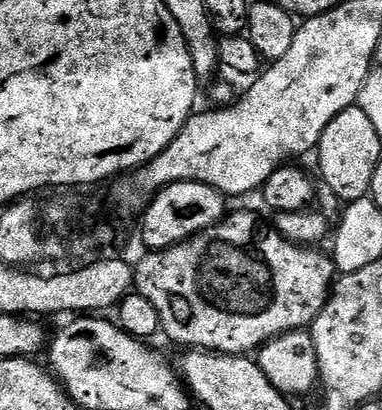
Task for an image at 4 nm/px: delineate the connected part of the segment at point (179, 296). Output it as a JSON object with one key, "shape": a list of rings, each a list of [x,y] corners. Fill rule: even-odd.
{"shape":[[[236,210],[231,214],[232,211],[227,216],[221,218],[215,226],[210,226],[190,236],[186,241],[180,242],[176,246],[168,246],[165,250],[154,250],[145,253],[145,258],[140,263],[135,263],[135,293],[144,296],[154,306],[154,312],[158,314],[163,337],[173,338],[178,345],[184,346],[183,348],[210,350],[217,354],[247,355],[264,343],[276,338],[279,334],[286,334],[289,330],[304,330],[311,323],[312,319],[316,317],[321,306],[324,305],[330,293],[330,287],[333,285],[334,267],[332,259],[327,253],[319,254],[316,251],[318,249],[309,248],[307,245],[299,244],[299,242],[292,242],[277,232],[267,234],[266,231],[260,230],[256,234],[256,218],[248,210]]]}

